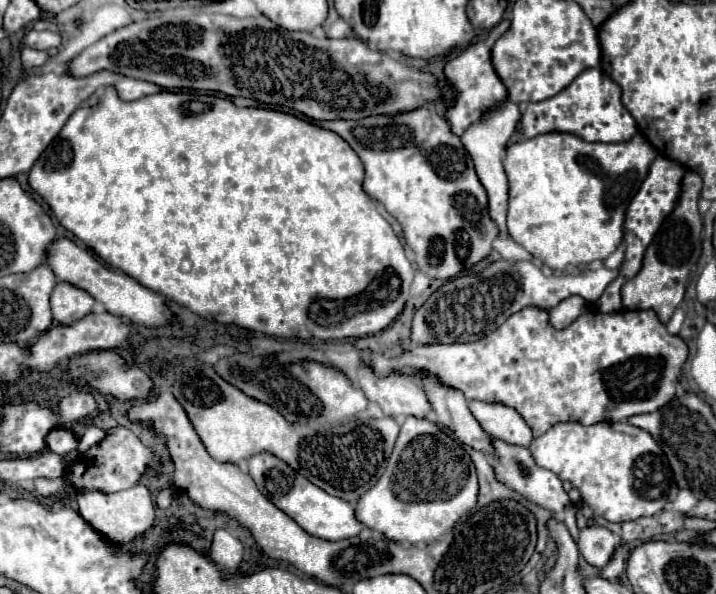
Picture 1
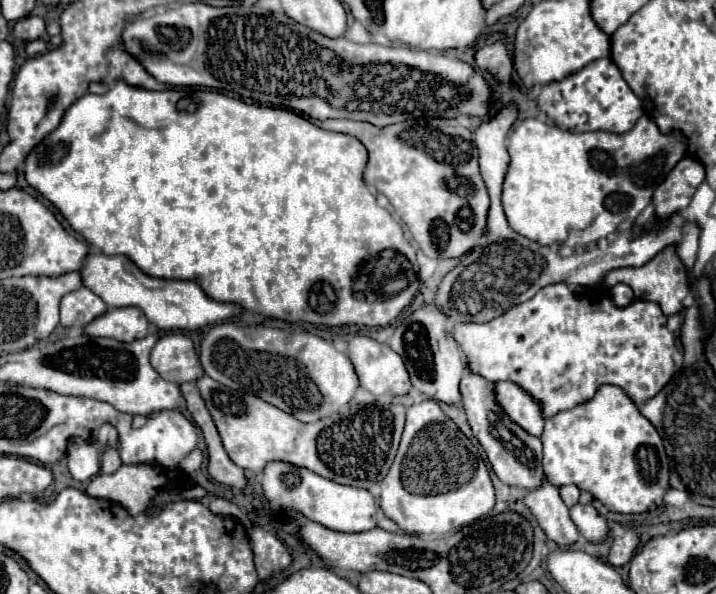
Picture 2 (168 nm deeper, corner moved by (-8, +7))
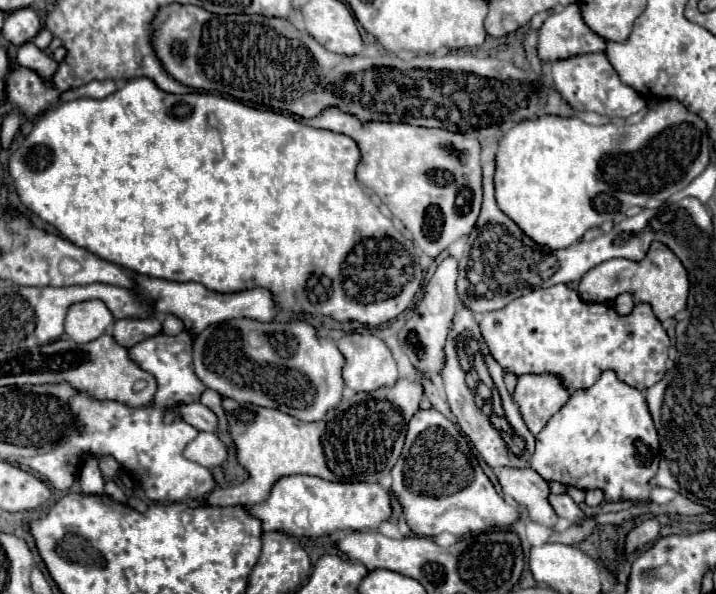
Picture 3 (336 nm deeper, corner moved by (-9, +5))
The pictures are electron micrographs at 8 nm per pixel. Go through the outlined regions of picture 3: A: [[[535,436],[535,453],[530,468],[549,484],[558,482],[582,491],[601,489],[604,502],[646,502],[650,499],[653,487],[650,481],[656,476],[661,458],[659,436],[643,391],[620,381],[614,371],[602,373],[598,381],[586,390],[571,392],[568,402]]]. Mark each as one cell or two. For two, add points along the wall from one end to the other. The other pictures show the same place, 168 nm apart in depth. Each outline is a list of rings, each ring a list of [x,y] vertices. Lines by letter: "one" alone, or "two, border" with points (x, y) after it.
A: one

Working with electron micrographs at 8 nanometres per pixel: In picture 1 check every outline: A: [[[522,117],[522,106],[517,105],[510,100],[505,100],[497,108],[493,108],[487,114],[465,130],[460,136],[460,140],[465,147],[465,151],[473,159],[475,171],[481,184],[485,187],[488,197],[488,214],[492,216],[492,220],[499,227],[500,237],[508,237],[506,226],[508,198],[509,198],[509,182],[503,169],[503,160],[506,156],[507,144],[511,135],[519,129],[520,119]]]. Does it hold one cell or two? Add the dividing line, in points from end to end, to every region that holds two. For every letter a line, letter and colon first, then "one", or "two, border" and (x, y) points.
A: one

